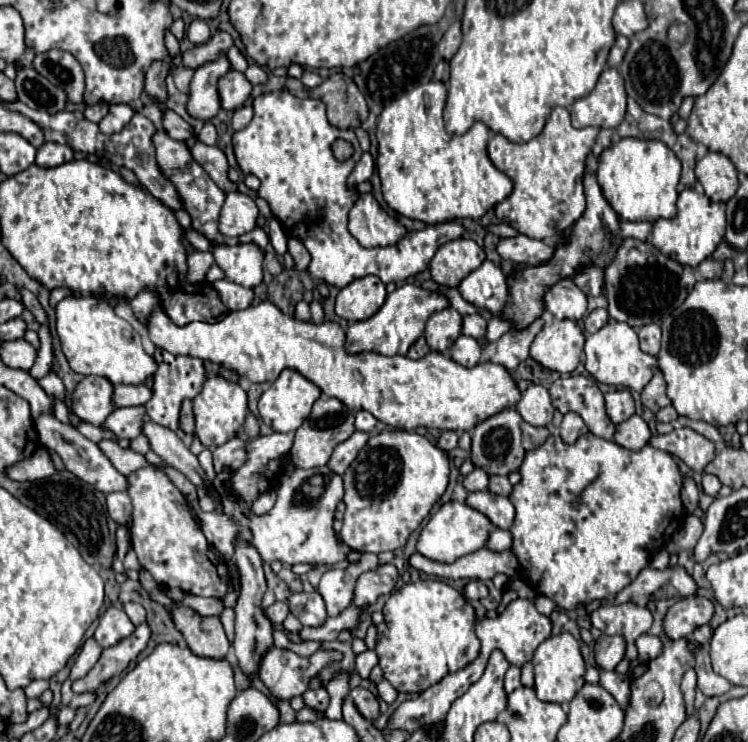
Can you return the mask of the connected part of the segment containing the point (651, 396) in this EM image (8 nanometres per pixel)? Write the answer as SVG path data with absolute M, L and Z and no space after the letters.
M656 371L654 377L650 379L650 383L644 387L642 391L642 405L646 405L652 413L656 413L658 409L670 405L672 401L666 395L666 381L662 371Z

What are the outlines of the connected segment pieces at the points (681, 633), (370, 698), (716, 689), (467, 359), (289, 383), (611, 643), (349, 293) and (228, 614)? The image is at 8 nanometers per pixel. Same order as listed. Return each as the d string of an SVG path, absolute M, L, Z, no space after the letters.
M690 595L676 601L664 619L664 633L670 639L692 635L700 625L706 625L714 615L714 603L700 595Z
M356 687L350 691L350 697L354 699L358 711L368 719L368 721L374 721L378 715L380 715L380 707L378 707L378 699L372 691L364 689L364 687Z
M700 647L696 651L696 673L698 673L698 689L706 695L706 697L714 697L714 695L724 695L732 685L730 681L726 681L724 677L716 675L712 671L710 665L710 657L708 657L708 649Z
M460 335L454 341L452 349L450 349L450 357L456 363L464 365L464 367L474 367L480 361L480 351L482 351L482 347L480 347L480 343L476 339L470 339L466 335Z
M284 369L280 377L262 393L258 401L260 417L274 431L296 431L310 415L320 389L294 369Z
M602 635L594 647L596 665L600 669L614 669L624 659L624 651L626 651L626 641L620 635L616 637Z
M376 275L354 279L336 297L336 315L348 323L372 317L386 301L386 287Z
M226 607L226 611L222 611L222 615L220 615L220 621L224 625L228 639L232 641L232 637L234 637L234 611L230 607Z

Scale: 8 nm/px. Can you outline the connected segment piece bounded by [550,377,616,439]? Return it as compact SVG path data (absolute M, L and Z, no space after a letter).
M560 377L550 385L550 397L560 413L574 411L584 419L590 433L612 439L616 427L606 415L604 395L592 377Z

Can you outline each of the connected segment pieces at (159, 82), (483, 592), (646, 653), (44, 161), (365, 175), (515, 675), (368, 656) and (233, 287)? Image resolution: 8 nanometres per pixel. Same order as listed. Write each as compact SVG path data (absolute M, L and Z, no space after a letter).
M154 61L152 65L150 65L150 69L146 71L146 93L154 99L154 101L164 101L166 97L168 97L168 93L166 93L166 83L164 83L164 79L166 79L166 75L168 75L168 63L164 63L164 61Z
M470 581L466 587L464 587L464 597L468 599L482 599L488 595L488 587L482 585L482 581Z
M646 633L636 639L636 647L638 647L638 655L642 661L652 661L662 651L662 641L658 637L652 637Z
M44 143L36 153L36 165L40 167L56 167L74 159L74 151L60 143Z
M363 153L362 159L356 163L352 175L350 175L350 183L358 185L364 179L370 179L375 171L375 160L370 153Z
M512 665L508 671L506 671L506 677L504 677L504 689L508 693L512 693L514 689L518 689L522 683L520 683L520 667Z
M364 651L356 657L356 665L354 665L354 671L362 677L362 679L368 679L372 667L378 665L378 655L376 651Z
M222 279L222 281L214 281L212 287L216 289L218 297L222 299L222 303L234 311L234 309L246 309L250 307L252 303L252 297L254 297L254 291L252 289L246 289L234 281L228 281L228 279Z

